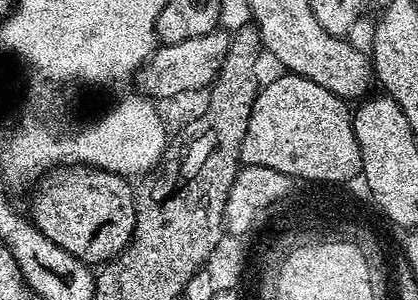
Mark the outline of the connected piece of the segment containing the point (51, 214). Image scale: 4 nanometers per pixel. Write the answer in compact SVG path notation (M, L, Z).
M83 163L61 165L55 172L44 174L40 178L41 189L33 199L33 215L31 214L35 228L86 265L103 265L112 257L119 256L126 249L132 231L135 230L136 196L131 183L122 174Z

